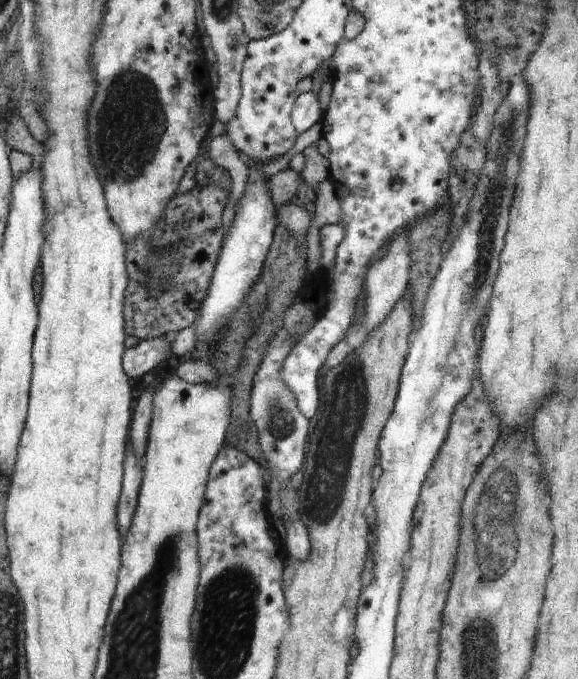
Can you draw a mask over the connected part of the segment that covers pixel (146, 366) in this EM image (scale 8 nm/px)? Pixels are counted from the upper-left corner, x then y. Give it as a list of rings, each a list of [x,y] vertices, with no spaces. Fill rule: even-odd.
[[[165,336],[144,339],[125,350],[122,356],[122,366],[128,378],[140,378],[148,374],[150,370],[155,371],[158,364],[171,355],[171,344]]]

